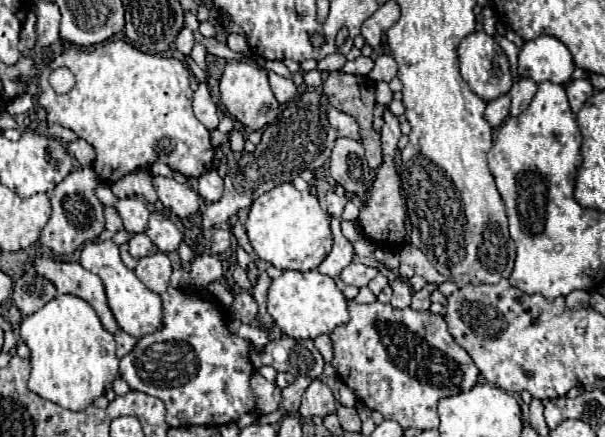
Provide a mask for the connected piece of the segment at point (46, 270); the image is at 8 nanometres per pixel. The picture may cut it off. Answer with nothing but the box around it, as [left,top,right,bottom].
[33,255,117,333]

